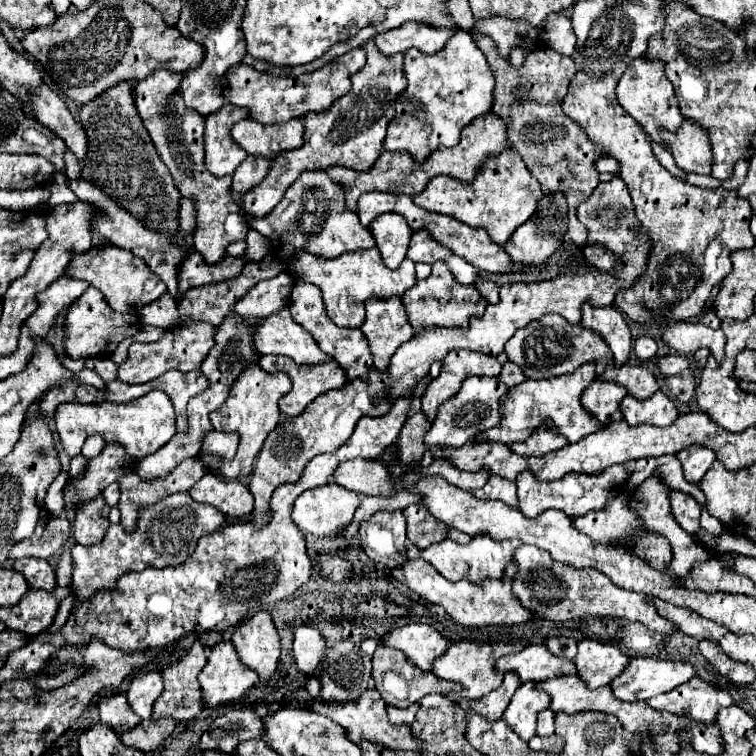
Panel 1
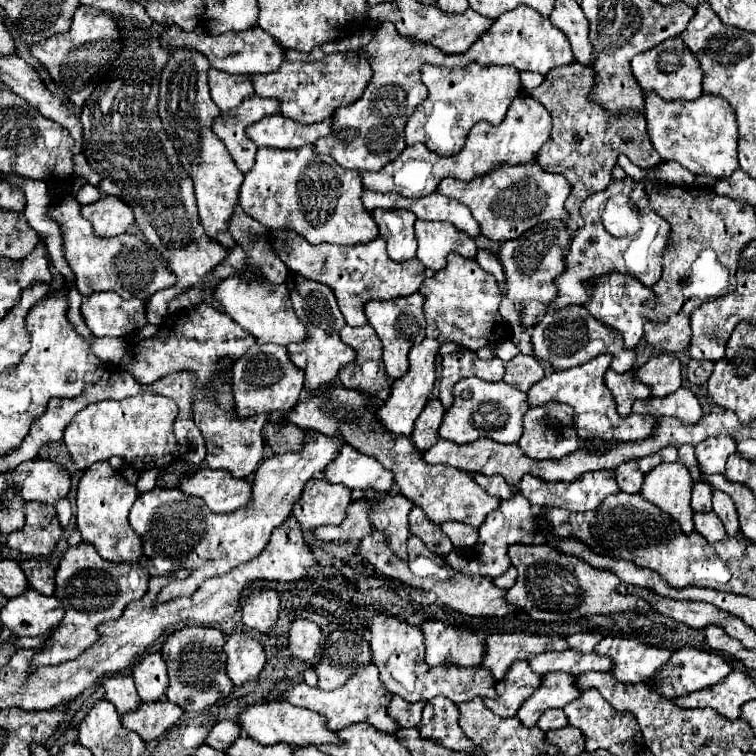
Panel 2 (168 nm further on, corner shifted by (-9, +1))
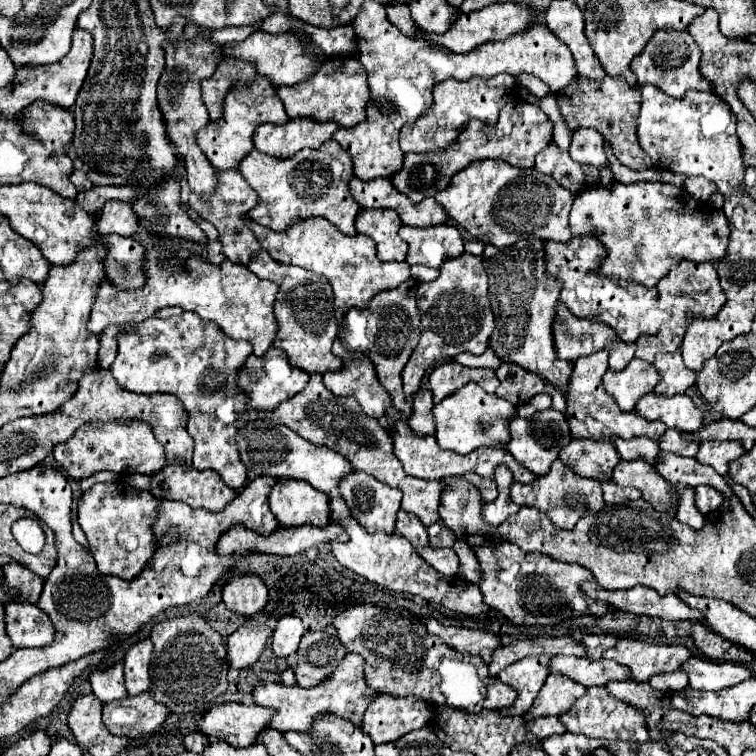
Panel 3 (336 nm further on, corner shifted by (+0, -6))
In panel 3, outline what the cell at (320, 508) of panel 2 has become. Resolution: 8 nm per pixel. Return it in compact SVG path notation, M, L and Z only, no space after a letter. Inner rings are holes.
M280 479L270 491L270 509L280 525L316 525L330 523L330 499L326 493L316 491L304 481Z

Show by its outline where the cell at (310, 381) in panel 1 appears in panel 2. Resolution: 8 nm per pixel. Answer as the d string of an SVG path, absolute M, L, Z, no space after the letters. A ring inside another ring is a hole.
M293 272L289 274L289 280L285 284L291 290L293 308L299 316L299 320L305 322L305 328L307 328L307 340L303 344L287 346L289 360L299 370L305 372L305 390L309 394L323 390L323 388L331 388L339 376L339 370L355 360L355 350L351 346L347 346L345 342L341 342L341 338L339 338L339 330L345 326L345 320L343 320L343 314L339 312L335 294L327 284L311 282Z

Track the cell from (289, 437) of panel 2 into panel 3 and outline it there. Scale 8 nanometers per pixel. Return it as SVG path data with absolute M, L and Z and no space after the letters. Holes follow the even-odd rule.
M270 419L248 421L244 427L240 427L236 433L236 447L240 451L242 463L248 469L250 481L266 475L274 479L302 479L318 491L332 493L338 487L340 479L354 471L352 465L344 463L344 457L340 457L338 453L332 453L328 447L310 443L292 429L272 423Z

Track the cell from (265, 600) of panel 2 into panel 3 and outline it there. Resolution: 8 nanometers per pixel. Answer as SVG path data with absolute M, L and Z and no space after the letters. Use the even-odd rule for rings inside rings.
M236 571L222 589L222 601L230 611L250 617L266 607L268 589L256 573Z

